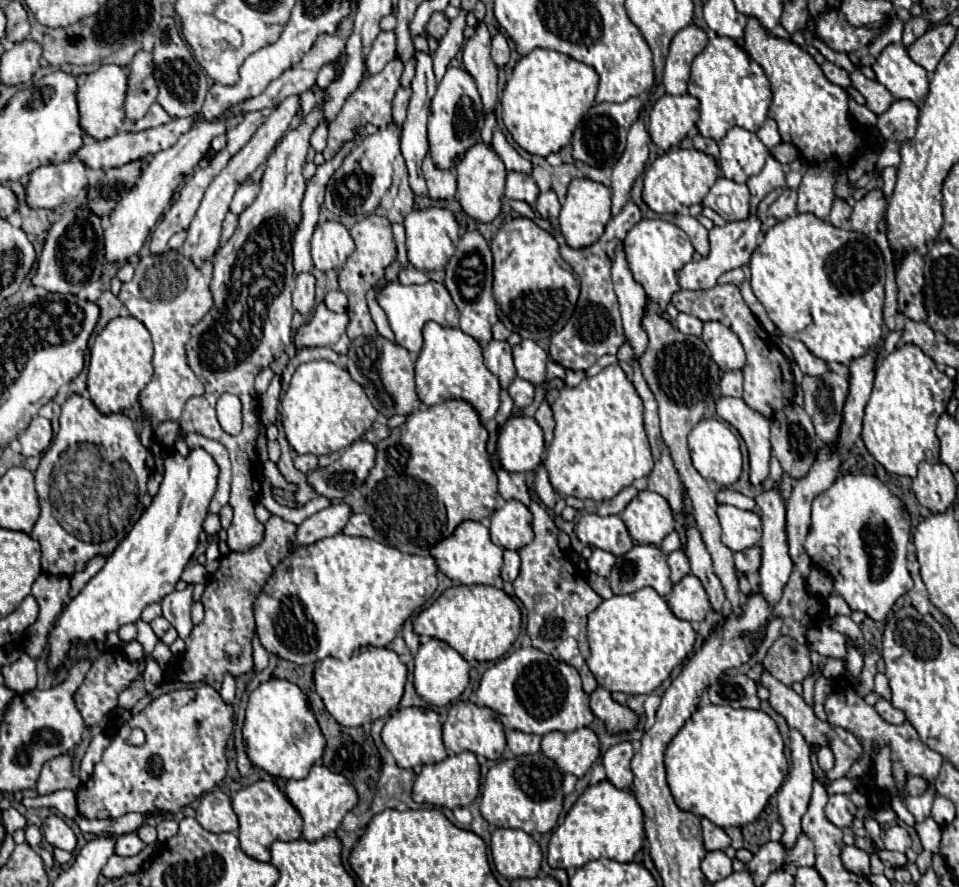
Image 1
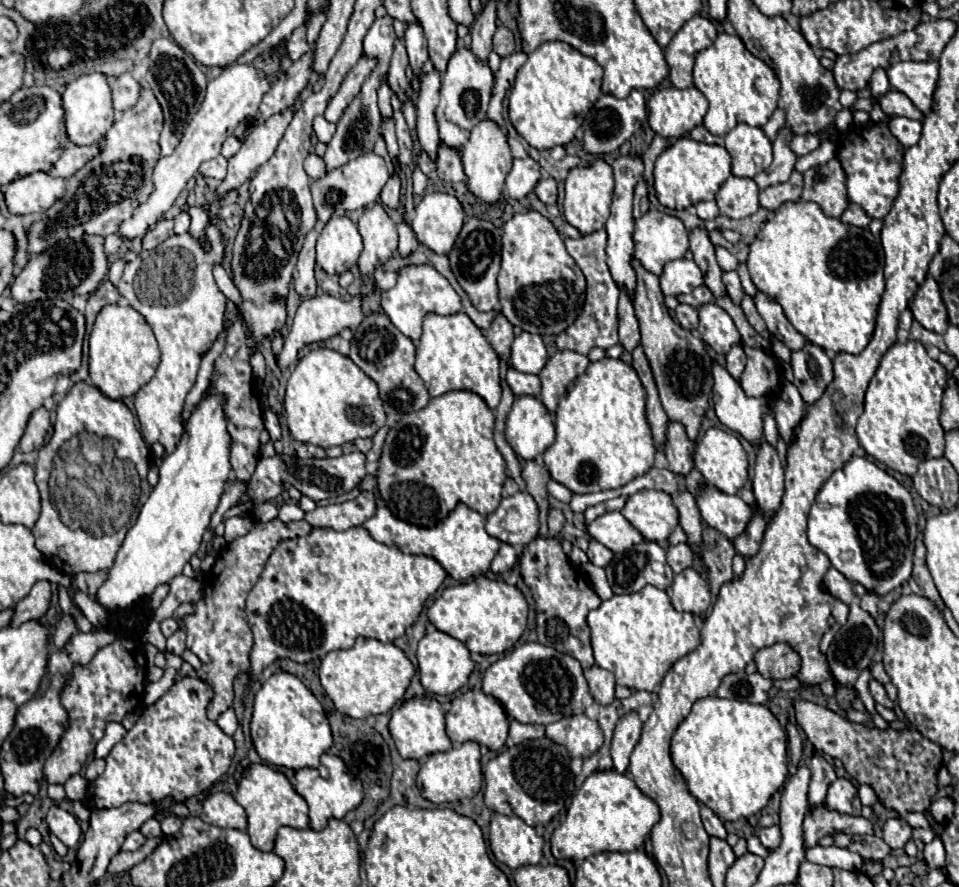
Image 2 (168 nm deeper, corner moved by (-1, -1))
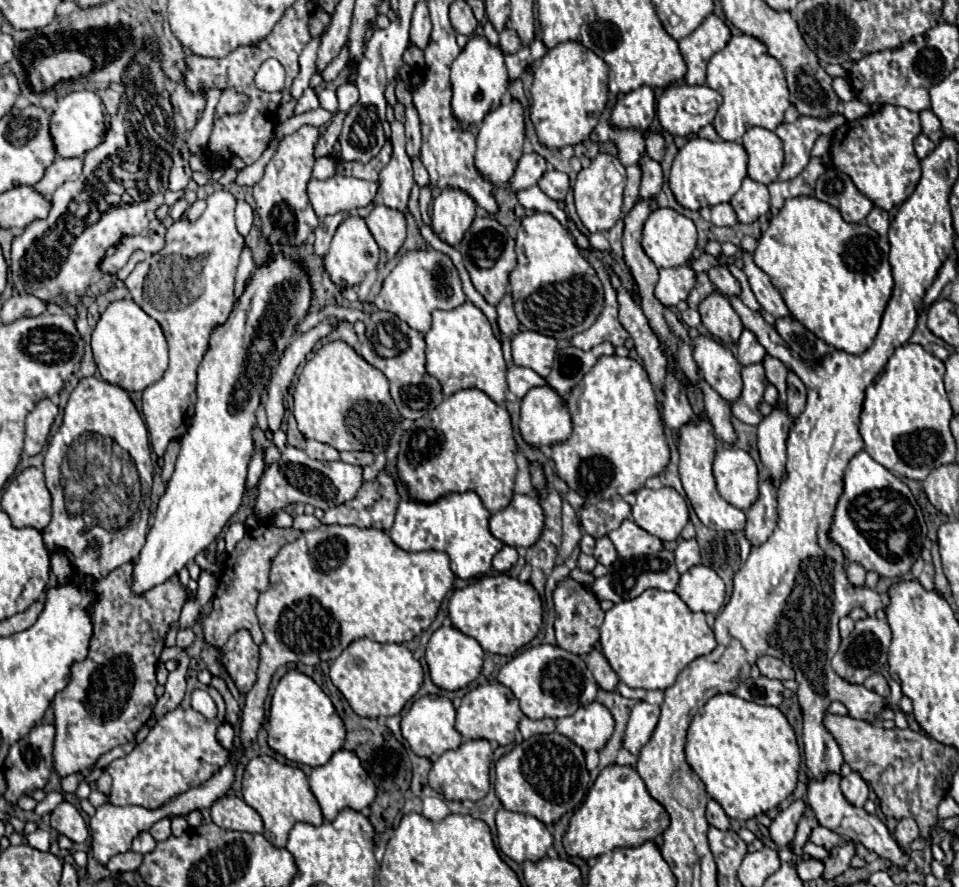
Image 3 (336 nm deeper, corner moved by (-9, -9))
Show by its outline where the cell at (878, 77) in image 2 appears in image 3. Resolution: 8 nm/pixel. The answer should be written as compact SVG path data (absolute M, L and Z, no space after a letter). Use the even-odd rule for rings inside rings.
M882 104L878 112L846 122L832 134L832 166L846 172L856 188L860 188L876 206L890 210L892 206L902 204L920 180L920 160L914 152L914 138L920 132L922 126L916 112L894 104Z

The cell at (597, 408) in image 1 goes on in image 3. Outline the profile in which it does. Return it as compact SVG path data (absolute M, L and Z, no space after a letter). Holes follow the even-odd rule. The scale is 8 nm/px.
M616 354L598 358L594 368L582 378L582 394L578 398L578 408L572 410L572 422L572 436L552 446L552 460L556 462L556 474L586 502L612 498L612 494L626 496L628 492L636 492L648 478L658 476L670 462L670 448L664 436L656 392L646 370L634 358L620 358Z

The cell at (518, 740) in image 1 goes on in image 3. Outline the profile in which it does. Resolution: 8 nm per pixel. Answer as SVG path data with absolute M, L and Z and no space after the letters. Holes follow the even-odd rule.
M522 718L520 720L520 732L524 738L534 736L534 734L544 734L544 732L552 732L554 730L554 722L552 720L530 720L530 718Z

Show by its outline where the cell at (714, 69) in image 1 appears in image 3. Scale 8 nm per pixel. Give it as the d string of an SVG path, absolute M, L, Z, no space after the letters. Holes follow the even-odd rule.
M748 34L732 36L726 48L710 58L706 84L720 92L724 98L712 124L716 132L730 142L738 142L748 130L748 126L776 130L778 124L782 124L784 112L790 106L790 94L780 62L768 54L764 42Z

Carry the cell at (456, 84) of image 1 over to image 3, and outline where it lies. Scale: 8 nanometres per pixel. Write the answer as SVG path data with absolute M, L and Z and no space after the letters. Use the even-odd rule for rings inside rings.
M474 34L468 44L462 48L460 56L452 62L452 110L460 120L462 128L472 128L484 120L484 116L502 102L502 96L508 90L508 72L504 66L504 54L500 46L488 42L486 36Z

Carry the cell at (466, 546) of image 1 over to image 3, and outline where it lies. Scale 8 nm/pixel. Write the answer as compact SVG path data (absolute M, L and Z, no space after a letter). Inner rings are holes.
M452 492L430 504L418 500L402 500L396 512L390 538L408 552L440 550L450 556L450 568L460 578L478 578L490 572L494 554L502 548L502 542L492 536L488 528L490 512L484 508L476 492Z

